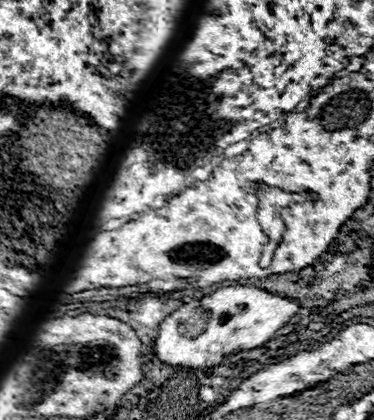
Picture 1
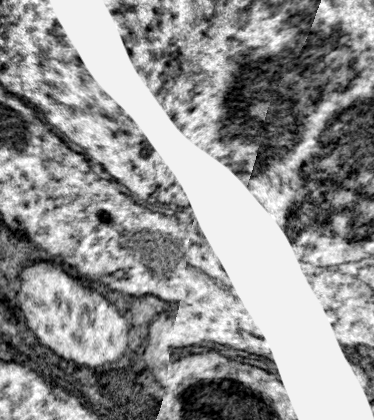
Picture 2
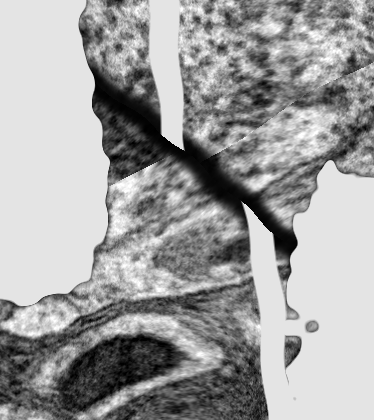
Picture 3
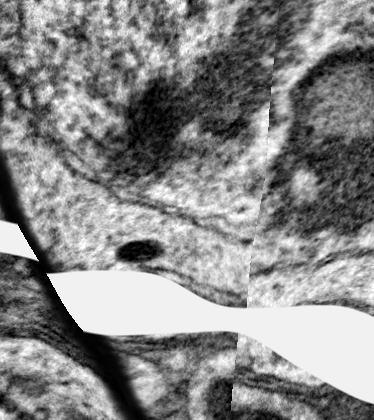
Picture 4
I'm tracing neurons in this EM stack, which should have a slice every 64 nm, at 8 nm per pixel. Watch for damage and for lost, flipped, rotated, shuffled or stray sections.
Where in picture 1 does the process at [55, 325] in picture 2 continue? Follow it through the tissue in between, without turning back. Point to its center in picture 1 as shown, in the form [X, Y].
[205, 334]

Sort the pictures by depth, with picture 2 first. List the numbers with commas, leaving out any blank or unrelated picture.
2, 3, 4, 1

